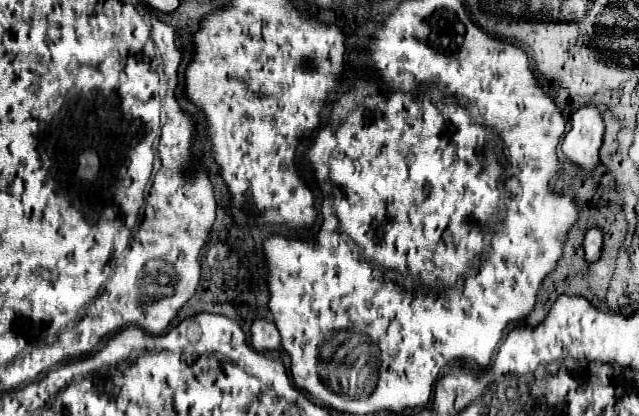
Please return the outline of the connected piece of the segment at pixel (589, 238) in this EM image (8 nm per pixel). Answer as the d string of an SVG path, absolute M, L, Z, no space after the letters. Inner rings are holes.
M590 228L584 236L584 254L586 262L596 262L600 258L600 248L602 248L602 232L598 228Z

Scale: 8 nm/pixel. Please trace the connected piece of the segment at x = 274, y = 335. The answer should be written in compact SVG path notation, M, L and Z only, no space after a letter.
M260 318L252 324L252 346L260 352L276 350L280 346L280 334L278 334L274 322Z

